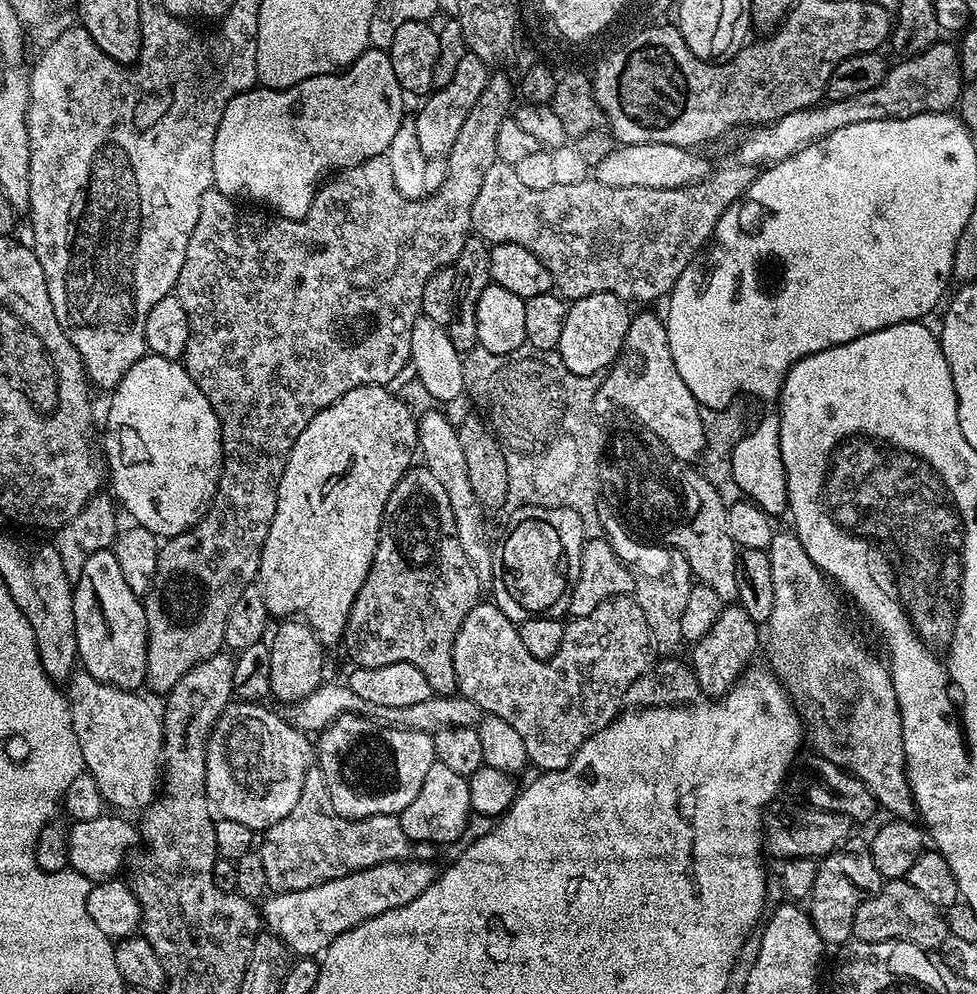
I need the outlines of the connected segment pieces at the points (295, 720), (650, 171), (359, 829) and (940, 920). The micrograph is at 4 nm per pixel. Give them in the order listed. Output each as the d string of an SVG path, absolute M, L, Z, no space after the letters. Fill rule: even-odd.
M321 683L320 687L314 690L305 700L299 704L291 705L290 723L293 724L299 732L305 734L319 734L333 724L339 716L344 716L348 712L355 712L358 716L366 716L369 720L375 720L381 724L386 724L394 728L405 728L406 730L418 730L434 734L438 730L446 730L454 726L466 726L475 728L482 719L480 707L470 698L459 694L451 696L432 695L426 698L426 702L418 702L415 706L374 706L370 702L362 702L354 690L350 690L347 683L328 684Z
M662 142L653 144L620 144L594 168L594 179L602 186L650 186L654 189L685 188L688 184L697 184L705 180L712 171L704 156L682 146L670 146Z
M319 766L312 767L306 774L302 782L302 794L294 810L290 810L290 814L286 814L282 822L267 828L263 836L264 841L261 844L259 841L258 851L262 866L266 866L266 882L273 893L306 890L310 886L318 886L322 882L330 882L346 874L354 874L363 868L378 866L391 860L406 860L410 856L410 842L406 834L402 834L399 815L370 816L366 820L347 820L345 816L339 816L330 802L326 778Z
M907 878L884 880L873 896L860 903L854 914L852 935L862 942L905 940L925 950L940 949L942 942L946 942L949 936L943 911L918 890L914 890Z

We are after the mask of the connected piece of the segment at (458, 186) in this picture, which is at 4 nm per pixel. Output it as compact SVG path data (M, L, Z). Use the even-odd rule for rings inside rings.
M493 71L489 75L482 90L481 97L474 103L473 109L466 115L465 125L462 126L457 140L447 153L448 176L442 182L436 192L430 193L424 199L405 199L397 192L389 179L388 161L384 158L367 160L362 166L345 168L337 171L331 177L329 184L321 183L318 191L312 197L312 210L304 220L286 220L272 218L265 226L256 216L243 216L236 209L237 201L233 197L225 196L215 190L202 194L200 213L198 214L198 226L194 226L194 235L190 238L190 246L186 250L186 262L182 266L182 274L178 278L174 289L175 299L180 301L184 309L188 311L188 319L192 325L192 337L182 357L184 368L194 378L194 382L206 394L214 414L220 420L220 438L222 441L222 467L220 470L220 482L216 486L216 496L212 500L212 506L207 514L187 532L165 539L160 549L156 574L152 578L152 586L148 595L143 597L146 610L146 626L148 627L148 649L146 650L146 679L147 687L156 692L167 694L173 686L198 662L217 655L224 648L224 631L226 630L226 614L230 614L230 606L234 606L234 598L242 594L242 590L249 587L260 575L260 559L266 542L266 534L270 530L270 522L274 518L276 509L276 487L280 481L280 475L284 464L288 460L288 454L292 449L292 443L298 438L298 434L319 414L318 406L330 406L338 398L345 396L350 390L361 388L367 384L381 386L391 385L391 380L405 367L409 367L412 359L410 350L410 334L417 316L421 315L420 299L422 290L428 279L439 270L455 265L458 254L464 243L468 241L472 219L470 210L474 206L474 198L478 196L478 189L482 186L482 178L490 166L497 163L494 138L498 134L498 126L502 126L504 120L509 119L513 111L512 92L514 96L514 80L504 72ZM271 234L277 234L276 256L270 256L266 248ZM330 350L346 350L346 358L338 358L338 368L308 368L304 362L306 358L312 358L312 352L326 354Z

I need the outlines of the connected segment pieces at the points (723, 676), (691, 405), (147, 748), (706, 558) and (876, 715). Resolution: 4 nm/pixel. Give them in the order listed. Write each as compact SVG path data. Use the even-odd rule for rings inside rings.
M728 604L716 618L716 622L705 636L695 643L690 655L693 672L703 695L719 698L733 687L749 667L752 656L758 648L759 625L739 604Z
M640 312L631 317L626 330L626 338L622 342L622 350L611 368L603 373L600 385L603 387L602 399L608 399L617 409L625 408L642 427L653 432L662 448L678 460L696 462L704 455L707 446L706 434L703 430L704 412L702 406L690 394L690 386L682 382L682 374L678 374L678 366L674 366L674 354L670 354L670 338L668 326L652 312Z
M76 670L73 671L70 679L66 684L66 695L68 698L68 709L72 715L72 725L74 726L74 734L76 735L75 740L78 742L80 747L80 759L82 761L83 767L91 774L94 778L94 782L98 782L98 790L102 794L105 805L114 807L116 810L124 810L120 808L137 808L137 810L143 810L156 799L158 795L158 785L162 780L162 761L164 759L164 721L162 719L161 713L156 712L147 704L146 701L140 697L135 691L129 690L127 688L116 688L113 684L104 684L101 680L96 680L86 671Z
M691 463L684 467L684 484L688 484L688 504L692 504L692 524L689 527L679 527L674 535L673 548L678 549L688 560L688 565L693 577L699 583L712 588L723 602L736 600L738 586L736 585L736 554L738 545L734 538L730 538L730 526L728 525L728 505L719 492L704 477L703 471Z
M777 531L766 546L770 558L770 578L774 578L774 614L766 625L767 631L772 631L772 637L768 640L770 666L788 689L788 695L804 721L807 743L812 743L817 757L854 774L854 778L858 778L858 782L864 783L866 790L874 794L877 805L889 812L889 817L915 821L918 813L904 765L902 718L891 671L887 663L881 659L879 661L874 653L867 652L848 633L836 610L836 596L828 589L829 581L814 566L814 562L810 562L810 554L806 554L795 531L787 531Z

